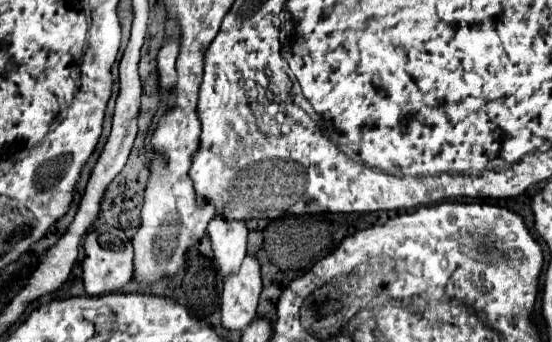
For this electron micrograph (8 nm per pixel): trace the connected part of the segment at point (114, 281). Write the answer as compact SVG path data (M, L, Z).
M101 224L99 228L85 234L83 240L85 260L83 260L83 284L89 296L101 296L107 292L117 292L123 288L133 276L133 246L123 230L113 228L109 224Z

